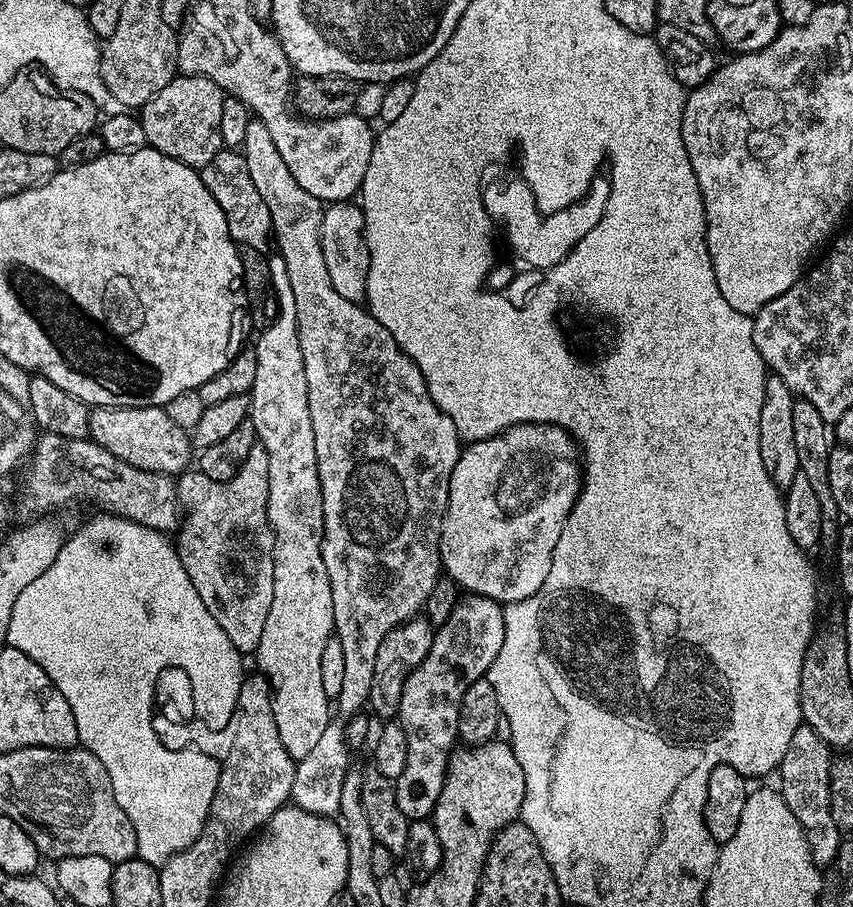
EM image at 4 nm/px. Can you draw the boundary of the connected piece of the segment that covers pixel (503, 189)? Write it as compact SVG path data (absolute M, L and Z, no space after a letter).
M598 174L580 199L565 203L557 212L543 216L536 205L536 196L526 181L490 180L482 188L484 208L488 216L499 225L502 232L504 227L508 242L518 255L523 255L528 263L542 268L552 267L558 261L564 260L574 246L578 246L578 242L582 242L582 238L586 238L586 234L594 230L594 226L598 226L612 193L611 179L607 175Z

